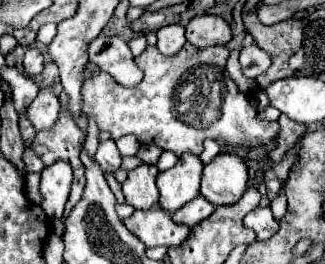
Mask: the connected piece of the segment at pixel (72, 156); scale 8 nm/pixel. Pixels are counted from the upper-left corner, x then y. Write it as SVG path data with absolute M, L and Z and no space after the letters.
M60 112L58 126L48 132L38 132L32 142L32 150L36 152L45 167L56 160L64 160L74 170L74 182L72 182L70 198L66 202L66 212L72 210L74 204L81 199L86 184L84 164L78 158L84 138L86 134L72 122L70 114Z

